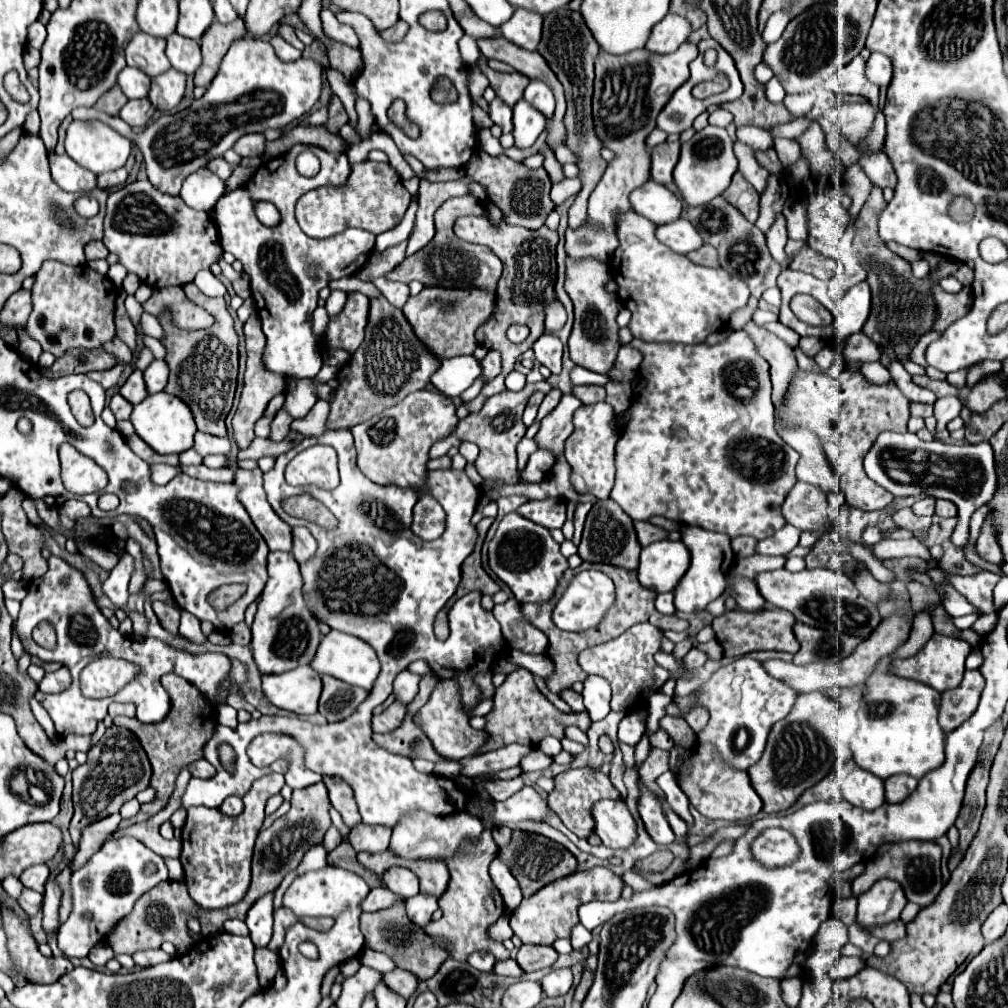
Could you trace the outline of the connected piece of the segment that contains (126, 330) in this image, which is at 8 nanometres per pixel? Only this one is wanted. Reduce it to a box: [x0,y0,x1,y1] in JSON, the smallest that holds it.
[115,291,137,351]

